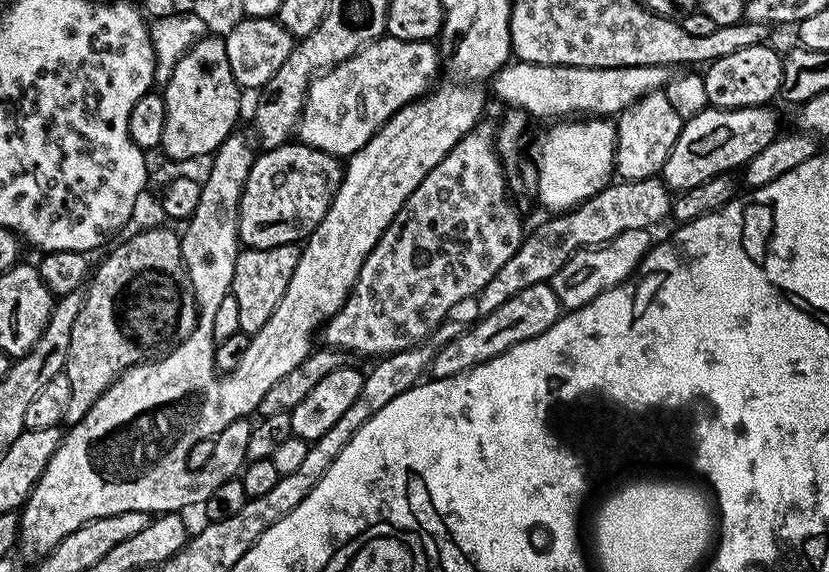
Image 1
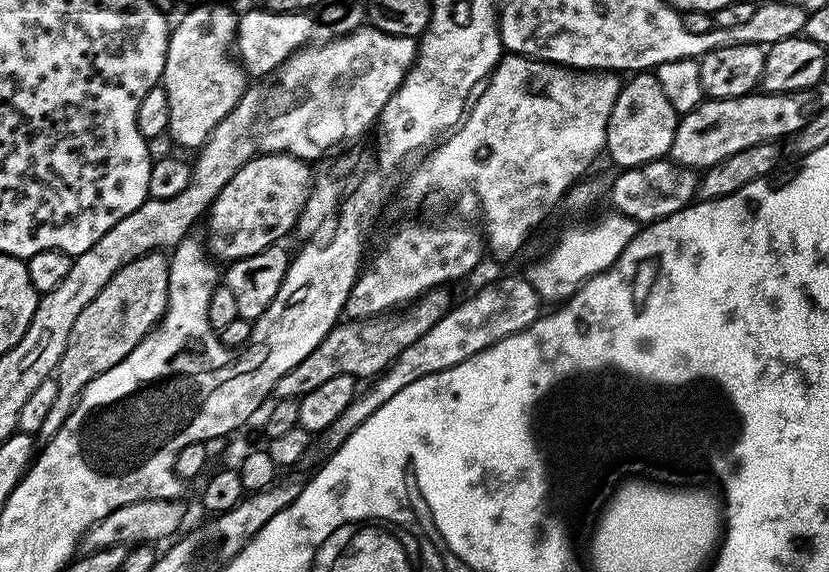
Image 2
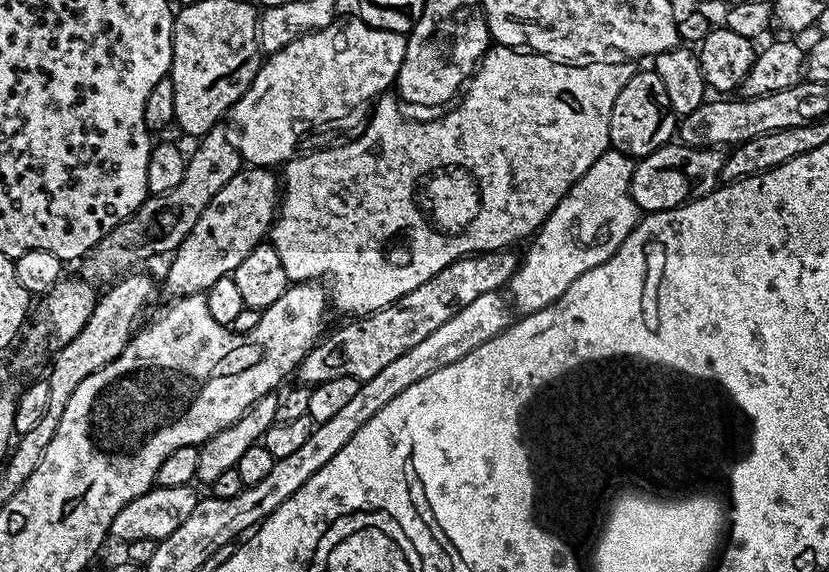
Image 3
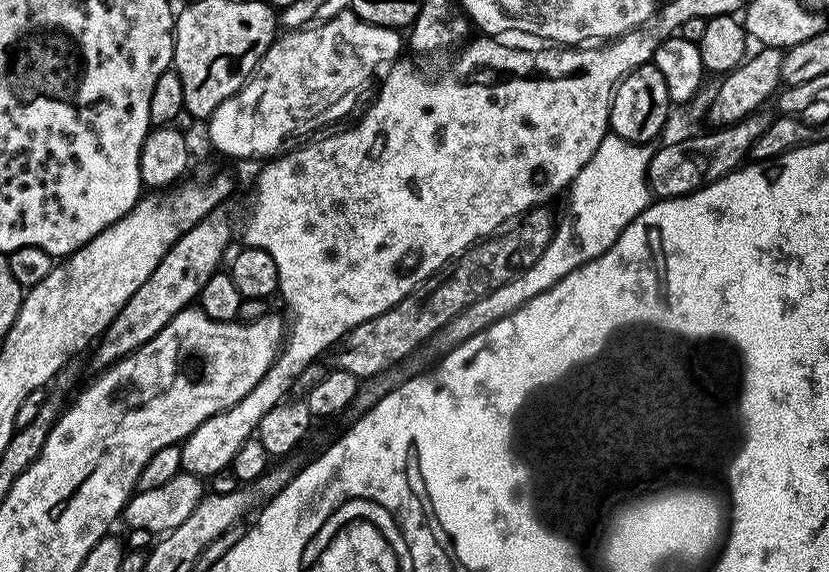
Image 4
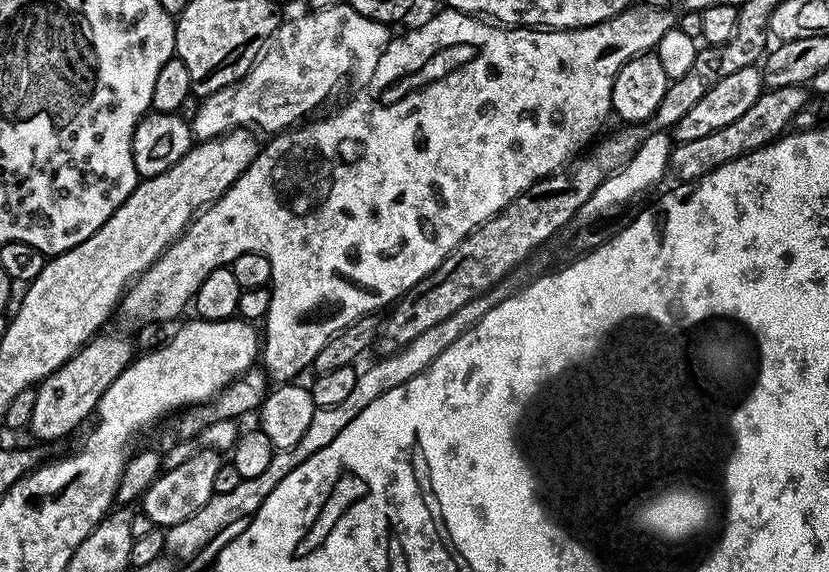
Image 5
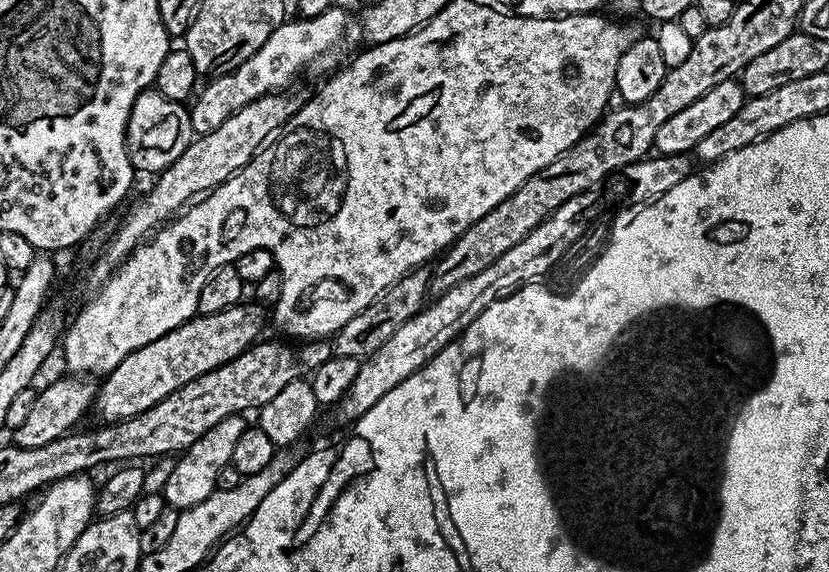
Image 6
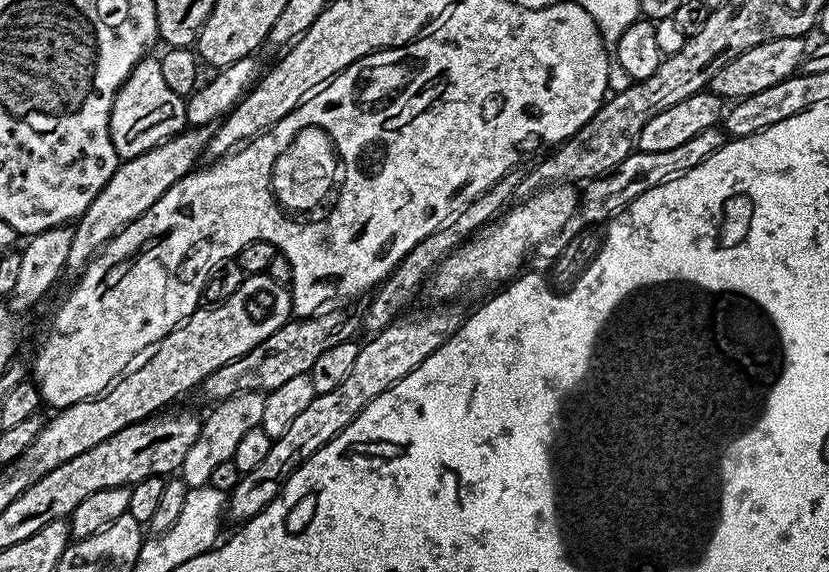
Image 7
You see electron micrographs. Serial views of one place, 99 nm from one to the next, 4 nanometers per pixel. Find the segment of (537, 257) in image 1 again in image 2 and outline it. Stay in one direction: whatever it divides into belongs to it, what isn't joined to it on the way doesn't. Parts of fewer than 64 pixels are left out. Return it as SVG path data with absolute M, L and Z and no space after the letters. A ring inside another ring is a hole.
M671 158L651 160L637 168L625 168L612 184L612 204L617 213L629 216L637 225L652 224L655 220L678 214L678 210L688 207L697 199L696 188L700 176L691 168L675 164Z

